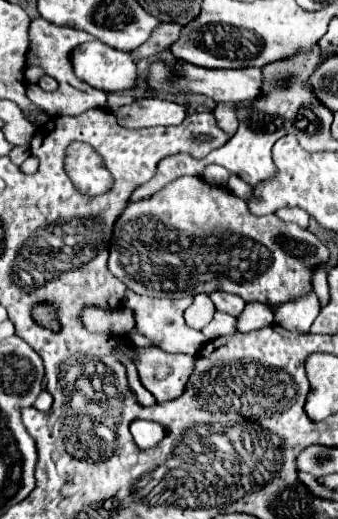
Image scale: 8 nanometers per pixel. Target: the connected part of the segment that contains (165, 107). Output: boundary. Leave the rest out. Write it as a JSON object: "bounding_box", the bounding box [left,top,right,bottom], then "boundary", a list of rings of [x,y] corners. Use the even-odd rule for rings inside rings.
{"bounding_box":[115,97,185,129],"boundary":[[[143,97],[143,99],[135,99],[131,105],[125,105],[121,109],[115,111],[115,117],[117,121],[123,125],[123,127],[129,127],[129,129],[141,129],[141,127],[153,127],[153,125],[179,125],[183,119],[185,119],[185,107],[175,103],[175,101],[167,101],[167,99],[149,99],[149,97]]]}

